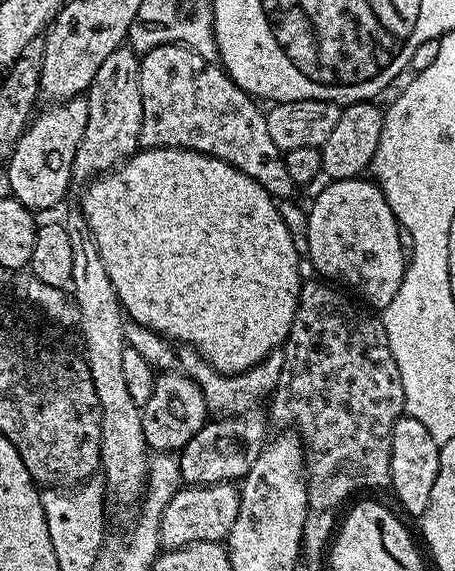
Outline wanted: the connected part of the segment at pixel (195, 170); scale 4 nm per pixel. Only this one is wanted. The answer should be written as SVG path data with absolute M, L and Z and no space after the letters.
M157 148L156 150L140 149L131 155L118 168L94 179L86 187L83 194L82 217L85 219L86 229L89 231L90 241L101 252L101 260L105 264L105 272L109 280L113 280L113 288L123 305L126 317L150 330L156 330L180 344L186 344L199 351L213 368L223 374L240 374L242 370L253 368L263 358L270 356L273 351L280 349L286 342L293 316L297 312L299 299L299 255L293 246L290 232L286 228L285 220L279 214L276 199L271 197L257 180L245 176L237 168L233 168L225 160L217 160L208 154L193 152L192 150L178 150L177 148Z

